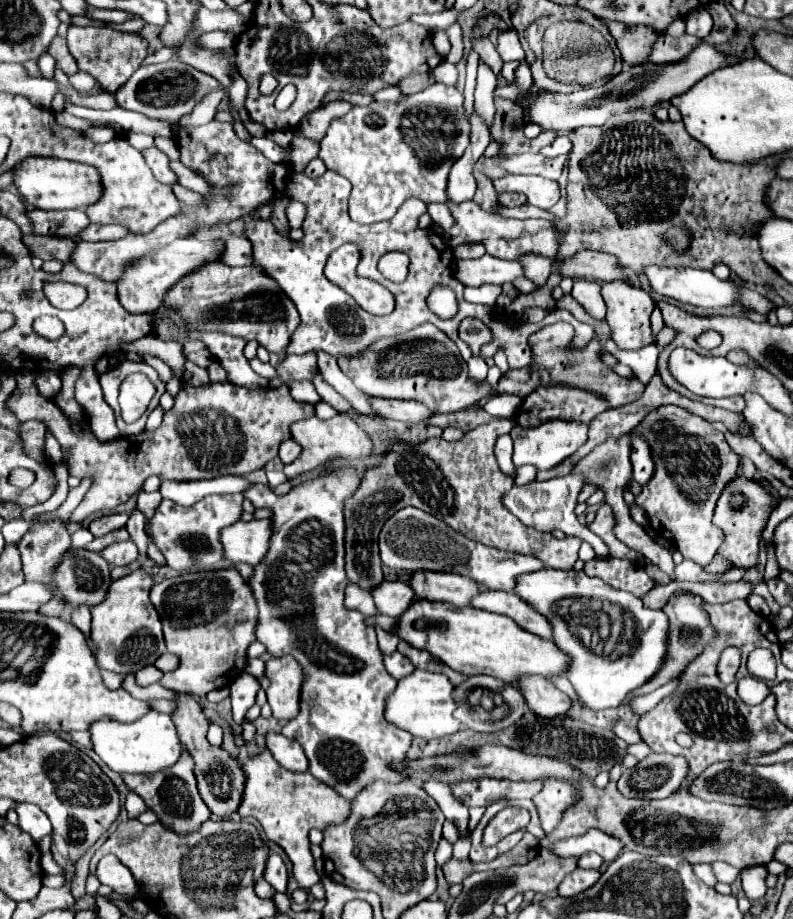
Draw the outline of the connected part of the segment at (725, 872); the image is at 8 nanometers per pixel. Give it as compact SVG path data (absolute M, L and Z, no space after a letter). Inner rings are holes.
M712 862L712 872L714 876L718 878L718 882L726 882L726 884L732 884L740 872L736 872L736 868L730 868L728 864L722 864L722 862Z

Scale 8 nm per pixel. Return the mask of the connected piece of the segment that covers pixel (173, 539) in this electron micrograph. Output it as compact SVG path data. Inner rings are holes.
M212 494L192 506L180 506L174 502L162 502L150 522L150 534L164 554L168 566L174 570L184 570L190 566L218 568L222 558L222 548L218 542L220 530L228 524L240 520L242 514L242 494Z

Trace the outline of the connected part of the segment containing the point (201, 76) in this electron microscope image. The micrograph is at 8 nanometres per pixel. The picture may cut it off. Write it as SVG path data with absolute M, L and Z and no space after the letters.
M168 60L162 64L142 64L130 76L130 80L124 84L124 88L116 90L116 100L126 110L142 112L142 114L146 114L150 118L158 118L158 120L176 122L184 114L192 112L194 104L198 104L206 92L210 92L212 88L218 88L218 86L220 84L216 78L180 62L180 60Z

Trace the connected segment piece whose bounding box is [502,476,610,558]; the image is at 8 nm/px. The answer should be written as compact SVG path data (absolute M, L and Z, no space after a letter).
M564 476L564 478L554 478L554 480L546 480L546 482L530 482L526 486L514 486L510 492L506 492L502 496L502 504L506 510L510 510L522 524L526 526L532 526L540 532L550 532L550 530L562 530L564 534L570 534L570 536L582 536L584 542L592 544L594 552L596 552L596 558L608 558L610 552L608 552L608 546L588 530L586 524L582 524L576 514L574 514L574 508L576 508L576 498L578 498L578 492L582 490L584 482L580 476Z

